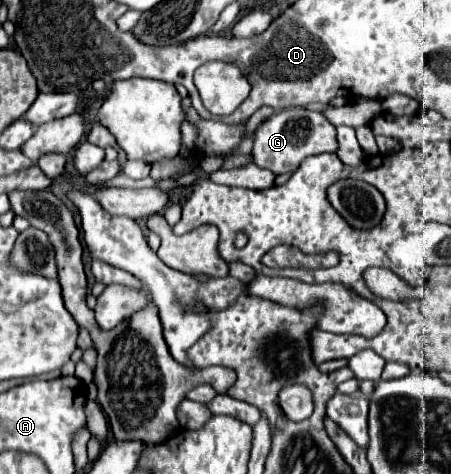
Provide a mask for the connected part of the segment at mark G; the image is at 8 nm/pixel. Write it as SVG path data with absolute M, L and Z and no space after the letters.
M287 108L275 112L265 122L261 122L255 134L253 158L261 168L269 168L273 174L295 172L299 164L313 154L335 153L337 151L337 134L335 126L319 112L309 112L305 108Z

